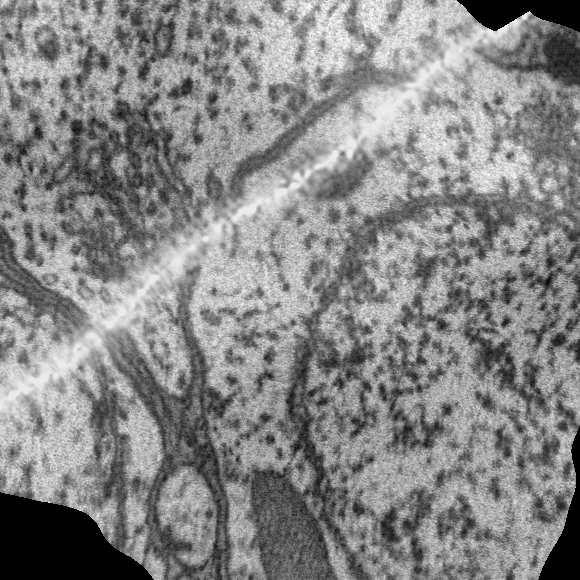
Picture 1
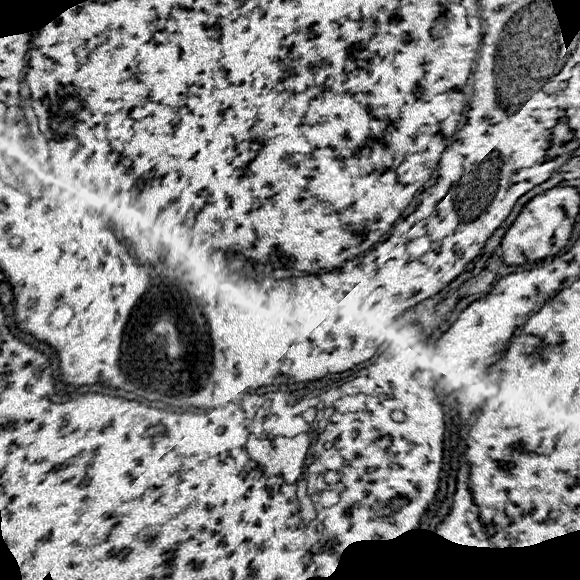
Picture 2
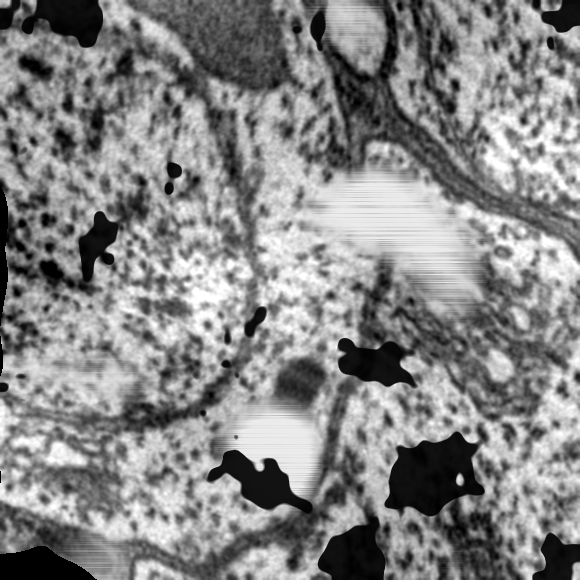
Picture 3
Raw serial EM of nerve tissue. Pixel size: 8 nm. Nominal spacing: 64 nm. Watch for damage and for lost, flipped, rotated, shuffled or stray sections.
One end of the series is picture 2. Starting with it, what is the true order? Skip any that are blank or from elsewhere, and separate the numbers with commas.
2, 1, 3

